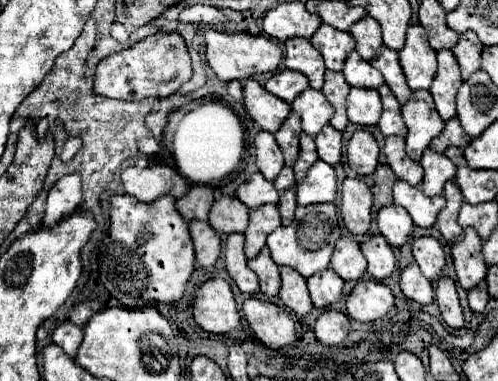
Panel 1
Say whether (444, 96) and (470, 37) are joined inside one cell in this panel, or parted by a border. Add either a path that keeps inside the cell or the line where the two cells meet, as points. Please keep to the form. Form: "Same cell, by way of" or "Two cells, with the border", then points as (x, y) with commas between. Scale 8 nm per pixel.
Two cells, with the border (451, 50), (453, 52), (454, 58), (457, 58), (458, 66), (461, 66), (461, 75), (464, 80)

